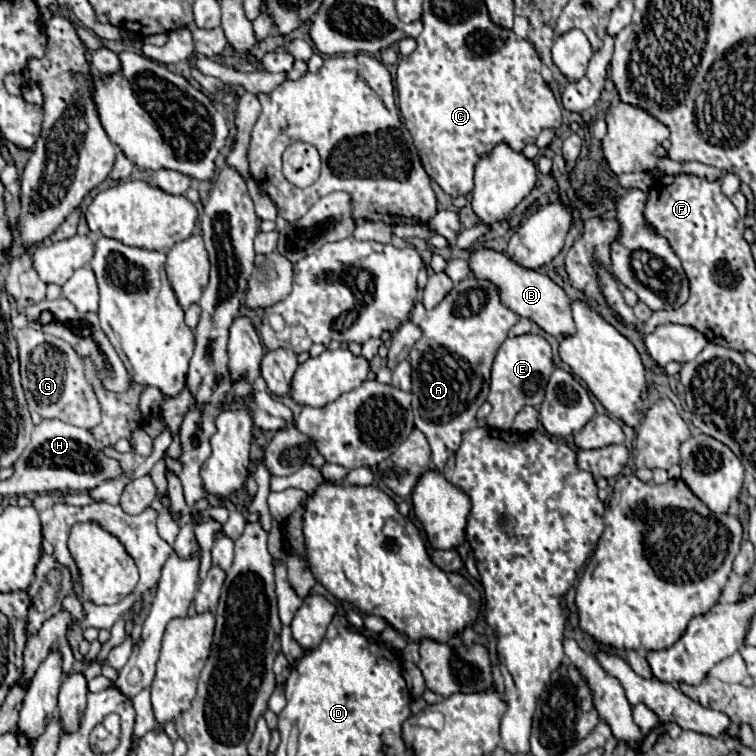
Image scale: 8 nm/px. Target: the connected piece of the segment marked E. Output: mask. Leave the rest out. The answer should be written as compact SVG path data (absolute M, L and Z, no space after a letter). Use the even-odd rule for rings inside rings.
M523 334L523 336L507 338L499 346L491 366L491 386L489 386L487 400L493 408L491 408L491 414L485 418L487 426L497 430L511 430L513 418L523 406L539 408L545 396L547 380L553 370L555 370L555 364L551 356L551 346L543 336Z

